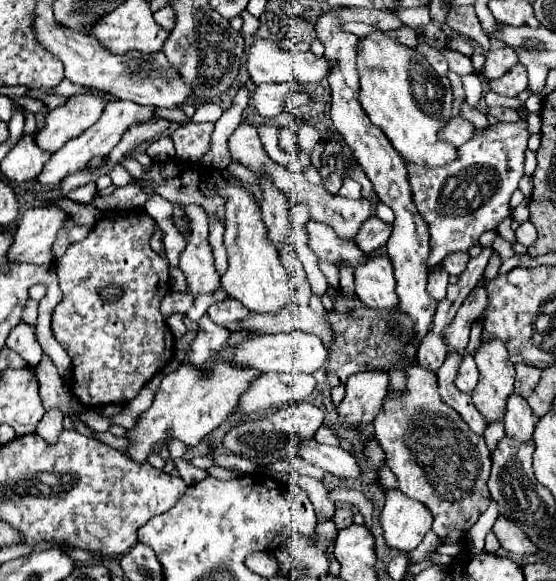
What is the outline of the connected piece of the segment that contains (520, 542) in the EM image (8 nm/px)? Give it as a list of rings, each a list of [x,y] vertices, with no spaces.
[[[501,515],[497,523],[493,525],[493,533],[497,535],[501,547],[509,553],[517,553],[517,555],[537,555],[539,553],[539,549],[535,549],[535,545],[527,541],[527,535],[513,521],[507,521]]]

